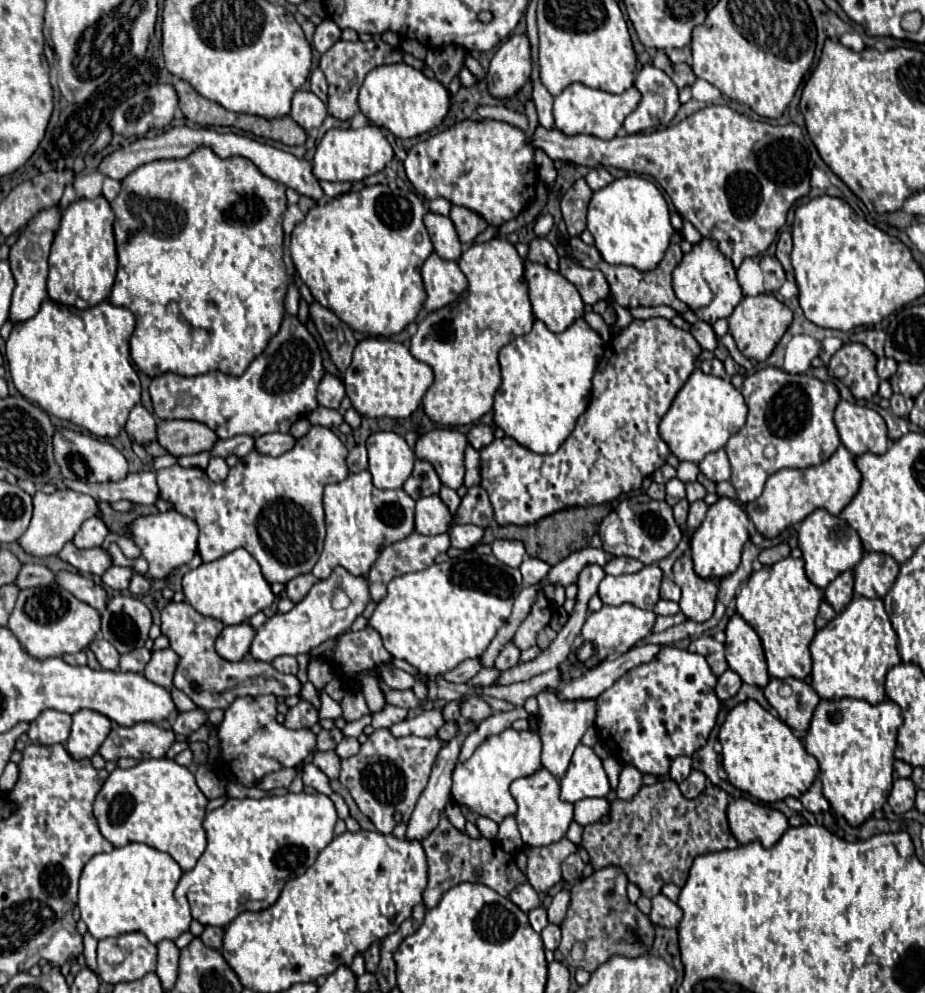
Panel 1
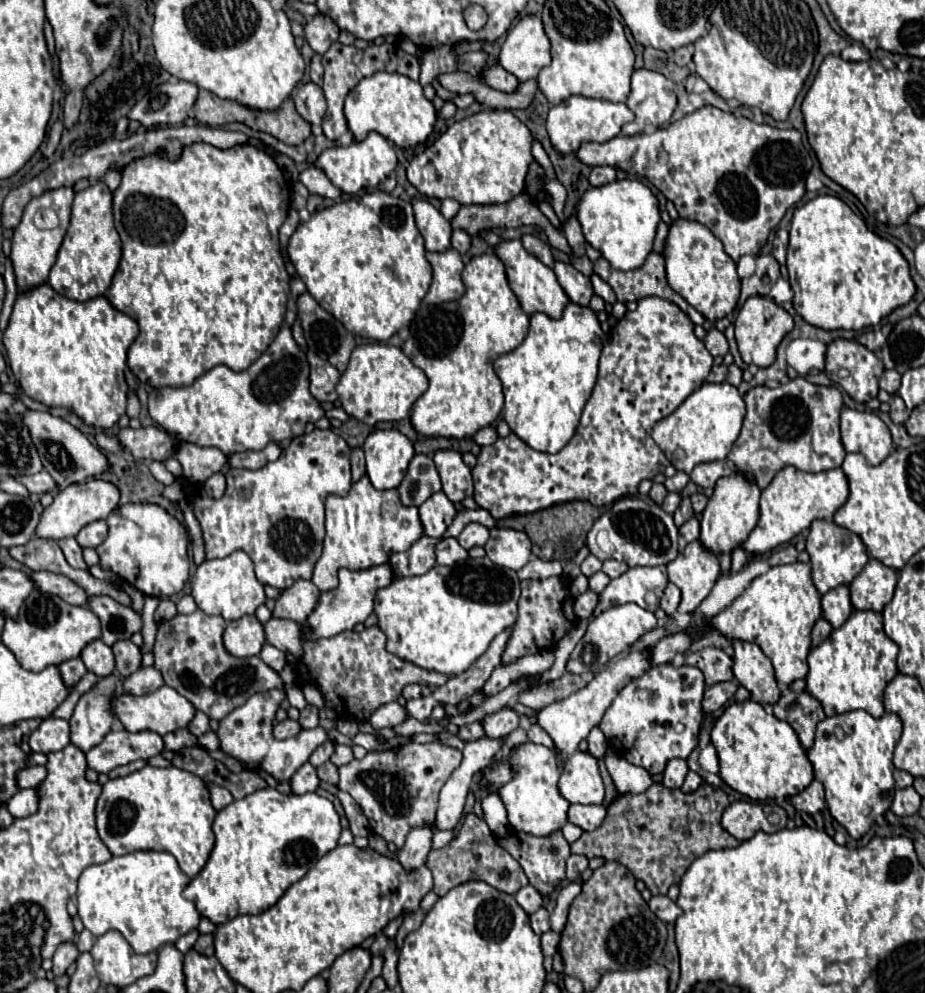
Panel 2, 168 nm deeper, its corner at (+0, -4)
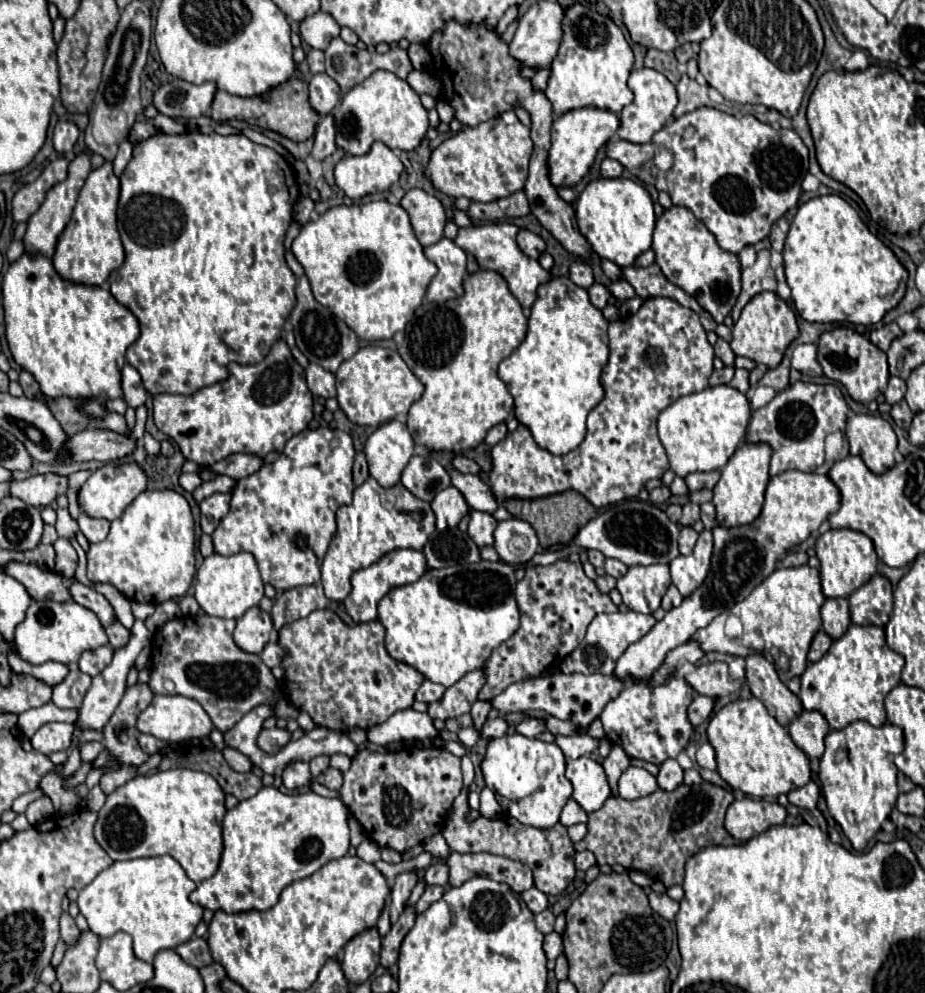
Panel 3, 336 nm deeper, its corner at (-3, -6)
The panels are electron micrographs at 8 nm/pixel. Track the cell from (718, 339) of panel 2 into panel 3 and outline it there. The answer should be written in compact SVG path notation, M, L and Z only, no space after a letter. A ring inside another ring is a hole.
M718 338L718 342L714 344L714 352L716 352L716 356L718 356L726 366L734 366L734 358L736 358L736 354L732 352L732 348L730 348L730 344L728 344L726 340Z

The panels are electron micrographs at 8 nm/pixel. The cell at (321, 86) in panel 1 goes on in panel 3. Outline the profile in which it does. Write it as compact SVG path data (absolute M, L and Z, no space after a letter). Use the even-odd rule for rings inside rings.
M310 50L306 54L306 60L308 60L308 66L310 66L312 74L324 72L324 52L322 50Z

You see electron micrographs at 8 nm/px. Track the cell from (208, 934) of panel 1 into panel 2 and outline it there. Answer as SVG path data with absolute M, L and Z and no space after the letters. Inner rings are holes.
M201 934L199 940L195 942L193 946L199 954L205 954L205 956L213 956L215 954L215 946L213 946L213 934Z

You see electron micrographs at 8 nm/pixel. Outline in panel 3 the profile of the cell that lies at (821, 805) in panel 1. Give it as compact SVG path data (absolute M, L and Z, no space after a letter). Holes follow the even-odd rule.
M808 782L806 786L794 788L794 790L788 792L790 804L794 804L794 806L798 806L798 808L806 808L806 810L816 808L818 798L820 798L820 790L818 790L818 786L816 786L814 782Z

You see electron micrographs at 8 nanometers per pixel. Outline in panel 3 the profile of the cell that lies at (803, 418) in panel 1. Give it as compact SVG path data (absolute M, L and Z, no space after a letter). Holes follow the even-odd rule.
M796 382L788 386L784 392L776 394L774 400L770 400L764 408L758 408L752 414L746 440L766 442L774 448L774 456L770 462L770 476L782 474L786 470L826 474L828 464L824 458L824 438L830 432L844 430L846 418L848 418L848 404L838 386Z

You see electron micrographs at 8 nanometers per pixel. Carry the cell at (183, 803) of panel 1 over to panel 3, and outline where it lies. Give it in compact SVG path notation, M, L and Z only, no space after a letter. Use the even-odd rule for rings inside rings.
M176 768L146 776L136 776L124 786L116 788L104 802L94 824L94 838L106 850L112 860L132 860L144 856L168 854L180 862L190 880L196 884L210 878L220 864L222 856L222 818L226 814L224 790L220 784L206 772L196 772L188 768Z

